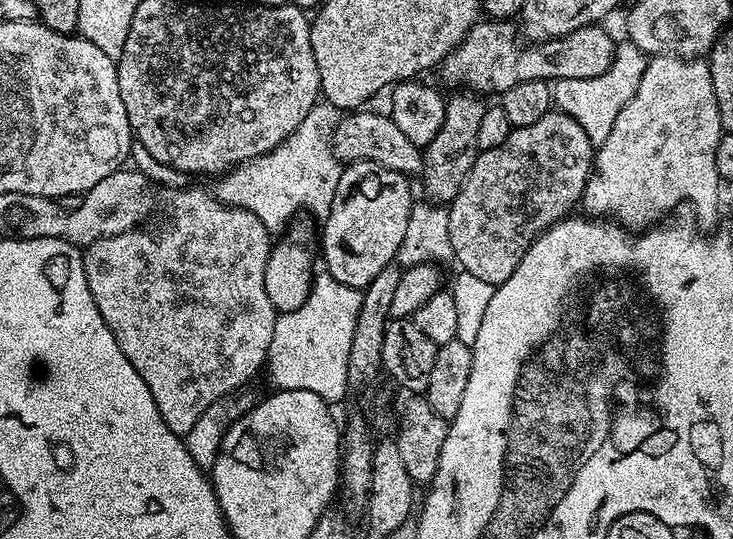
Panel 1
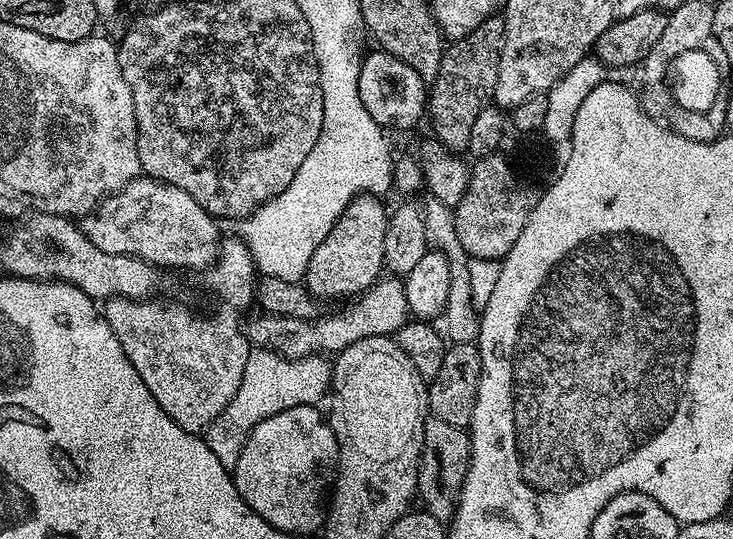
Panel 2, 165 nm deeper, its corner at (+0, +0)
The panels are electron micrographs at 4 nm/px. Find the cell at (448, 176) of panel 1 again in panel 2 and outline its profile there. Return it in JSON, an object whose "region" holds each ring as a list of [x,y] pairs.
{"region":[[[497,14],[486,18],[478,30],[470,30],[461,40],[453,40],[445,47],[438,74],[430,82],[427,119],[432,119],[431,135],[443,148],[464,154],[470,146],[474,118],[493,103],[498,86],[500,55],[504,45],[504,18]]]}

